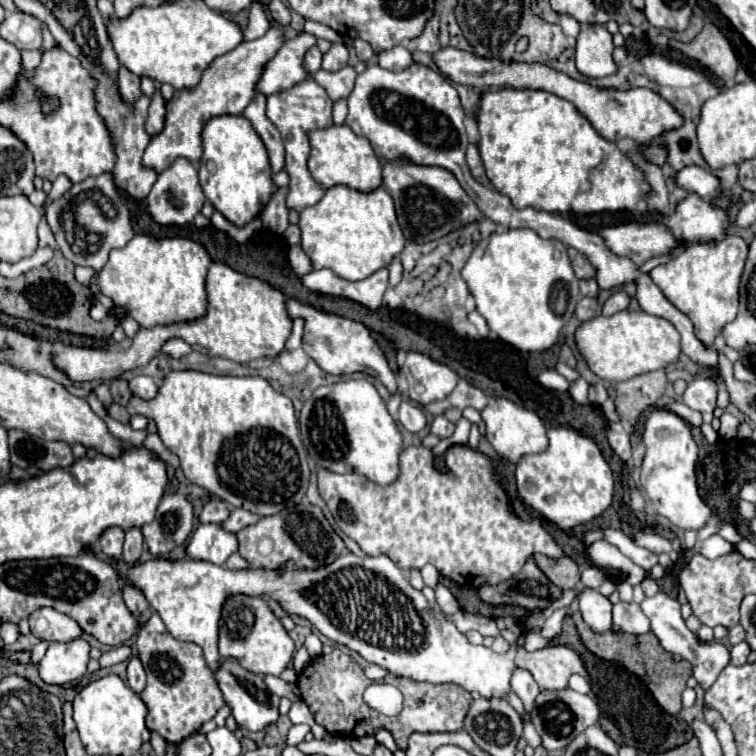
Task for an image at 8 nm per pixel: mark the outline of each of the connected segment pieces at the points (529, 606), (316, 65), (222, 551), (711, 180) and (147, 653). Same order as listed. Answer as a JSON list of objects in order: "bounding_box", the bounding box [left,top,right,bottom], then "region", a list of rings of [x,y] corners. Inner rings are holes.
[{"bounding_box":[478,559,562,613],"region":[[[526,559],[522,571],[512,579],[498,585],[478,587],[478,597],[492,605],[520,605],[526,613],[544,609],[550,601],[558,599],[562,591],[538,569],[534,559]]]},{"bounding_box":[304,45,322,75],"region":[[[314,45],[314,47],[310,47],[310,49],[306,51],[306,61],[304,61],[304,65],[306,65],[308,73],[314,75],[314,73],[320,69],[320,63],[322,63],[322,53],[320,53],[320,49]]]},{"bounding_box":[186,523,238,565],"region":[[[216,523],[200,525],[192,535],[190,545],[186,547],[190,559],[210,561],[214,565],[224,565],[228,557],[236,551],[238,551],[236,535]]]},{"bounding_box":[676,165,722,201],"region":[[[688,165],[680,169],[676,173],[676,185],[684,191],[694,191],[698,197],[710,199],[710,201],[716,201],[722,193],[720,179],[710,169],[704,169],[698,165]]]},{"bounding_box":[136,613,224,753],"region":[[[156,613],[140,627],[136,645],[138,657],[148,675],[146,689],[140,693],[142,701],[148,705],[146,727],[148,731],[160,733],[160,737],[178,753],[182,741],[190,735],[196,735],[202,725],[224,705],[222,693],[212,677],[210,667],[206,667],[202,647],[174,639]]]}]

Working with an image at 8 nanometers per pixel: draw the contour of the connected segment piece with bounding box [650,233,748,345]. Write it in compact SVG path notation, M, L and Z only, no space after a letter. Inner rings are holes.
M730 233L730 235L726 235L726 239L722 239L722 243L692 243L692 245L688 245L684 249L684 253L678 255L676 259L668 261L666 265L654 267L650 271L650 277L662 289L662 293L666 295L666 299L670 303L692 319L696 337L702 343L712 345L716 335L722 331L722 327L736 319L736 311L738 311L738 285L740 285L740 277L742 277L742 271L744 271L746 255L748 255L748 243L742 237Z

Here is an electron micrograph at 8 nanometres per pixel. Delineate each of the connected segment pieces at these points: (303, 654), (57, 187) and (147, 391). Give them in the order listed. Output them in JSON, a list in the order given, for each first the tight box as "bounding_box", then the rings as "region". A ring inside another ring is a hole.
[{"bounding_box":[293,646,311,674],"region":[[[302,646],[293,656],[293,667],[297,674],[300,674],[303,669],[310,663],[311,657],[306,648]]]},{"bounding_box":[49,176,72,200],"region":[[[59,176],[53,183],[52,183],[52,189],[49,192],[49,197],[52,200],[56,200],[60,198],[60,195],[64,193],[64,191],[68,191],[68,187],[70,187],[72,183],[70,183],[70,180],[64,176]]]},{"bounding_box":[128,375,158,399],"region":[[[136,375],[128,381],[128,387],[132,391],[132,395],[140,397],[140,399],[152,399],[158,393],[158,383],[148,377],[148,375]]]}]

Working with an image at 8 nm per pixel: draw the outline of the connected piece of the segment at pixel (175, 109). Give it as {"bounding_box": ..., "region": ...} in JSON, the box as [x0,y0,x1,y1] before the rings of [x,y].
{"bounding_box":[142,25,284,173],"region":[[[274,25],[266,31],[264,37],[254,41],[240,43],[234,51],[228,51],[226,55],[218,57],[202,75],[202,81],[192,91],[176,91],[174,97],[166,103],[166,125],[164,129],[152,137],[150,145],[144,151],[142,163],[146,167],[156,169],[162,173],[166,167],[172,165],[174,159],[186,157],[190,161],[200,161],[202,157],[202,127],[208,119],[216,115],[240,115],[248,103],[254,99],[258,79],[262,77],[262,71],[266,63],[276,55],[276,51],[284,43],[284,31],[280,25]]]}

